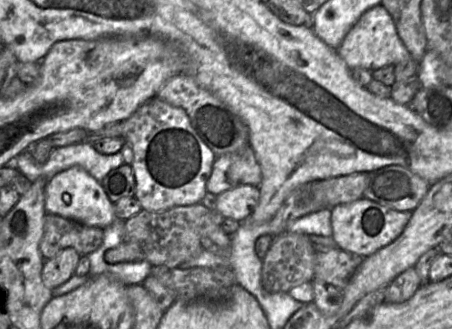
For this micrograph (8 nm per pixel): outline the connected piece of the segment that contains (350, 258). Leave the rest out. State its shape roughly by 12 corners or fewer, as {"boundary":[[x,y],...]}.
{"boundary":[[317,251],[314,279],[343,290],[363,257]]}

